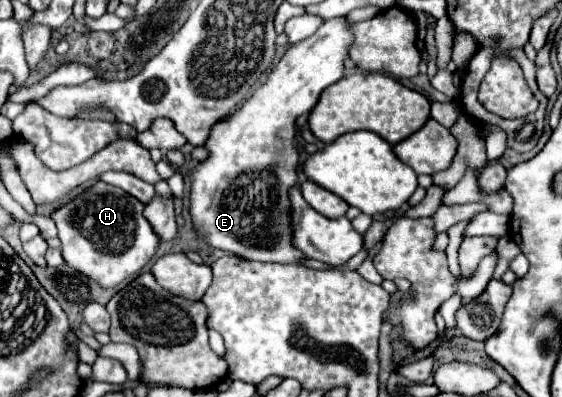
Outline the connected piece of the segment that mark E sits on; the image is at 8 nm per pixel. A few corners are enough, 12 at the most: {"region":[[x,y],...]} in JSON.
{"region":[[343,18],[293,44],[205,142],[193,228],[303,266],[295,120],[341,80]]}

